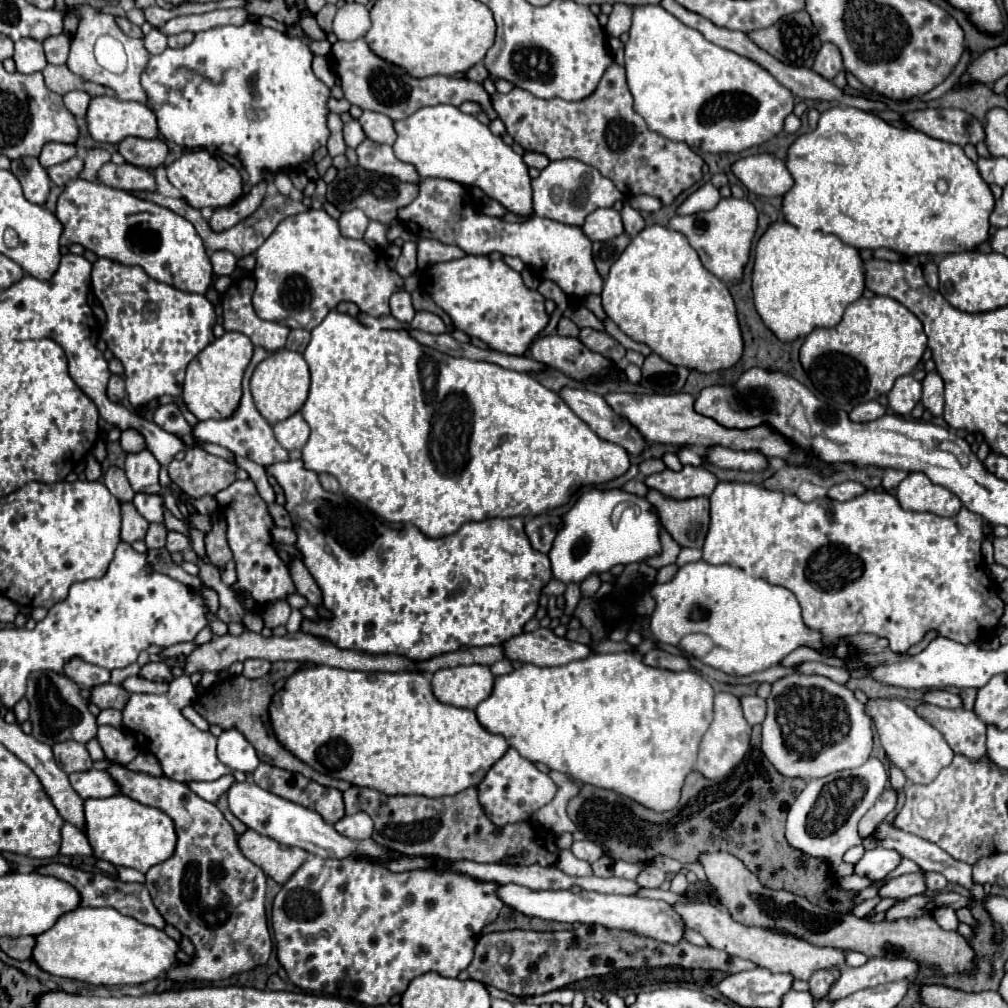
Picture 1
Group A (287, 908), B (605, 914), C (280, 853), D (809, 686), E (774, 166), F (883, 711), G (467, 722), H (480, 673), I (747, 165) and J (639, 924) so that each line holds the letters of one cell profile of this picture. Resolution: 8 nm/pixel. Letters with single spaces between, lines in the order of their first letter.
A
B J
C
D
E I
F
G
H

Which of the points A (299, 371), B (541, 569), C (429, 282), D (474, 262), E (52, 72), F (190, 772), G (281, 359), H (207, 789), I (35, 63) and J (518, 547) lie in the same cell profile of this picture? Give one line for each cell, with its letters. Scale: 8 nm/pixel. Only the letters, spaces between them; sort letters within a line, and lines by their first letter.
A G
B J
C D
E
F
H
I

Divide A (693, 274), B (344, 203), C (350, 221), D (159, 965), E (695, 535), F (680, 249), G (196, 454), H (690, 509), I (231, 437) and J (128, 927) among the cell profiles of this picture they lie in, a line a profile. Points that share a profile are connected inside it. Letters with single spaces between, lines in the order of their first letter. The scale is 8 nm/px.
A F
B
C
D J
E H
G
I

